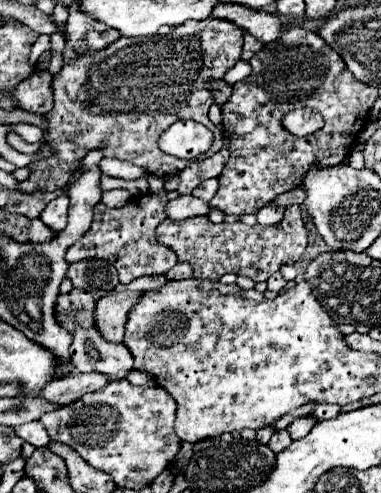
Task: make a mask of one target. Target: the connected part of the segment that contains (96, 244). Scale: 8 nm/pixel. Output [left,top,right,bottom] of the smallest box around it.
[65,190,179,284]

